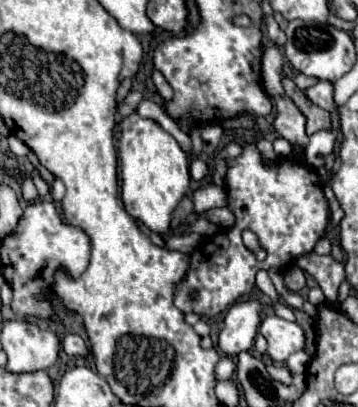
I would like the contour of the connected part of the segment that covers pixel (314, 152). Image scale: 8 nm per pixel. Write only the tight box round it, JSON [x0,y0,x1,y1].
[305,114,339,168]

